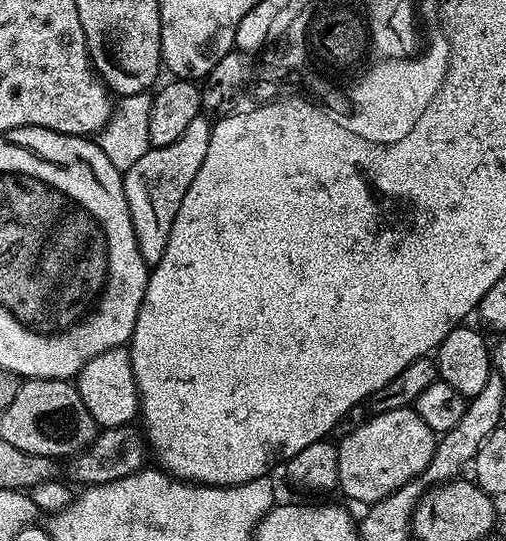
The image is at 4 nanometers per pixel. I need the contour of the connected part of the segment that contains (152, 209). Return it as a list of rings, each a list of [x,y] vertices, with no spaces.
[[[206,116],[195,117],[181,139],[149,148],[137,163],[123,173],[123,190],[135,239],[148,266],[158,263],[165,251],[165,243],[169,243],[169,231],[173,227],[177,207],[181,207],[181,199],[185,199],[185,191],[189,191],[189,183],[193,183],[197,171],[201,171],[205,151],[209,151],[211,126],[212,122]]]

